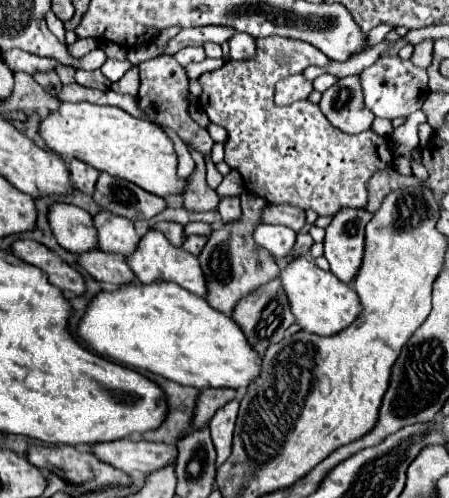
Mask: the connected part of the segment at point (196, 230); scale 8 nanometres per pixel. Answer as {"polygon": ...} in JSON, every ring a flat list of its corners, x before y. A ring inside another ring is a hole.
{"polygon":[[191,222,185,226,185,234,199,234,199,236,211,236,211,226,205,222]]}

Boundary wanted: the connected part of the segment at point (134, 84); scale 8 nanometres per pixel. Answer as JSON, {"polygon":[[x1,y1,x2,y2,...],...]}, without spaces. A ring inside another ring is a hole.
{"polygon":[[133,66,121,80,113,82,113,90,115,90,117,94,137,96,137,90,139,90,139,68]]}

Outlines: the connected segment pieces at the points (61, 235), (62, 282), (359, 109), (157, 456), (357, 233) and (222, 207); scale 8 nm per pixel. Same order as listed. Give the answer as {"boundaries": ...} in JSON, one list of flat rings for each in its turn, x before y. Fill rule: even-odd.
{"boundaries":[[[53,202,49,206,47,220,53,236,65,250,81,252,87,248,97,248,91,214,83,208,65,202]],[[17,240,11,244,11,252,23,262,37,266,49,276,49,282,61,290,69,290,73,294,83,294,85,284,81,274,63,262,53,250,45,248,35,240]],[[359,76,341,78,335,86,325,90,319,106,327,120,347,134,359,134,371,128,375,118,373,112,365,106]],[[115,440,115,442,99,442,91,446,91,452,111,464,117,470,123,470,125,474,131,474,135,470,139,472,153,472,169,462,175,462,177,448,171,444,157,444,147,440]],[[341,208,325,228,325,258,341,282,351,282,363,258,365,226,373,218,365,208]],[[223,198,217,206,217,212,221,214,225,224,237,222,241,218,241,208,239,208,239,198]]]}

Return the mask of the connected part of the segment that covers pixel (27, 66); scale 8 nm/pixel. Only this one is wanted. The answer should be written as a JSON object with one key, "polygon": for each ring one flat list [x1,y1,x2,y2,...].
{"polygon":[[11,50,7,54,3,54,5,64,13,70,13,72,27,72,27,74,35,74,35,72,53,72,59,62,55,58,41,58,37,54,25,52,25,50]]}

